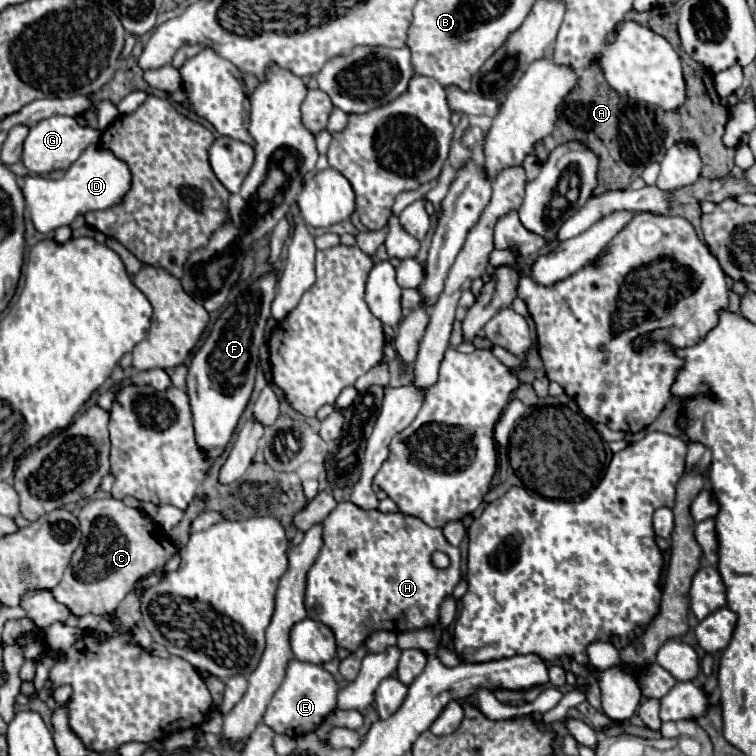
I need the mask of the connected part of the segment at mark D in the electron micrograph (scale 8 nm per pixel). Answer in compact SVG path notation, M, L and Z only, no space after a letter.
M93 144L75 160L75 164L65 172L61 180L49 180L43 176L27 176L23 180L23 194L27 210L35 228L43 234L53 232L61 226L69 226L79 214L93 210L107 210L123 202L131 188L131 170L127 162L117 158L111 150L101 144Z

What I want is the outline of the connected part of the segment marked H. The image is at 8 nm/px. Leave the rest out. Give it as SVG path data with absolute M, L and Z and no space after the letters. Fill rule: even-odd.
M339 502L337 508L323 522L323 548L317 562L307 574L305 606L311 620L323 622L335 634L337 646L355 652L371 632L381 628L403 632L419 630L439 620L441 602L451 596L453 588L461 582L461 550L447 544L441 528L431 528L415 516L405 516L401 512L383 514L379 510L361 510L351 502ZM441 550L449 554L451 564L439 570L431 564L431 554Z

